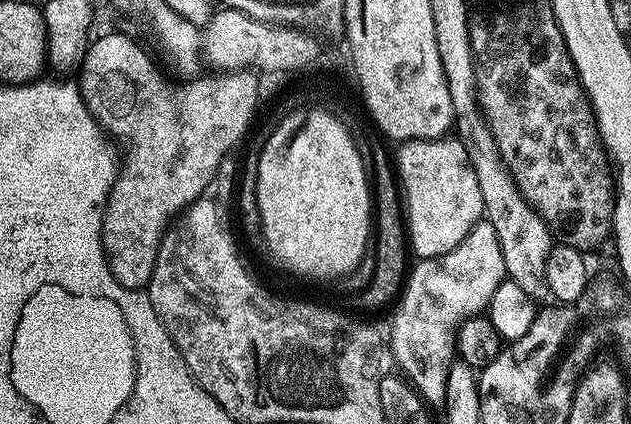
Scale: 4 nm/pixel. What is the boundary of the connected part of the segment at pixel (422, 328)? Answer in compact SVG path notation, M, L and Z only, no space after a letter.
M482 219L461 238L453 250L428 260L420 259L419 265L410 269L407 283L394 305L395 317L391 320L389 347L393 360L407 367L411 382L428 405L442 405L447 399L447 379L457 356L457 333L471 316L480 315L490 305L497 286L501 286L507 275L505 258L501 254L501 242L497 242L497 230L493 230L487 219Z

